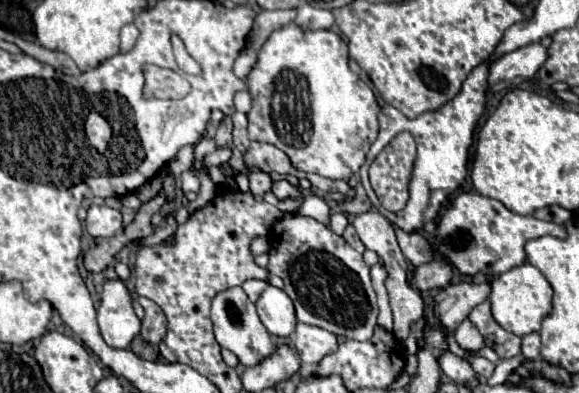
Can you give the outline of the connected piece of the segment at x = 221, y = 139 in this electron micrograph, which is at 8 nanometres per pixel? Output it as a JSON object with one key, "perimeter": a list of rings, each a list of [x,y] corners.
{"perimeter":[[[224,116],[224,120],[220,122],[220,126],[216,128],[214,140],[216,140],[216,146],[218,148],[232,147],[232,120],[230,120],[230,116]]]}

